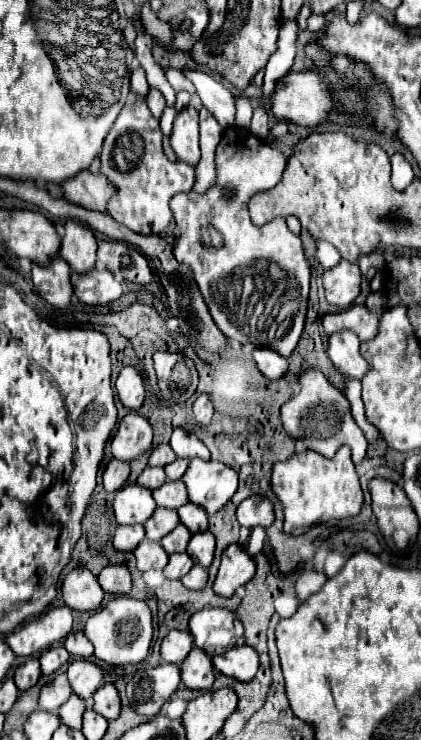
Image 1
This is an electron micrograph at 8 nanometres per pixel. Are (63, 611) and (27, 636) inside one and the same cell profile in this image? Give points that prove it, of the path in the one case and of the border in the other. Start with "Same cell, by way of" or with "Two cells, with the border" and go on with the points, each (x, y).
Same cell, by way of (49, 634)

